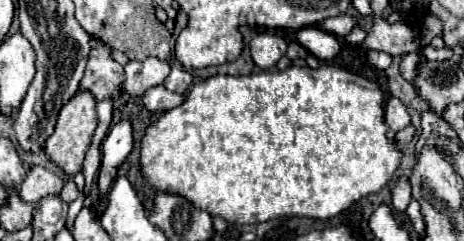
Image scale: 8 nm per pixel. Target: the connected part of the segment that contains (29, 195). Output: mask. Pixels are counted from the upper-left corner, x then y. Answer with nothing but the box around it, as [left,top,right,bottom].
[20,166,64,204]

